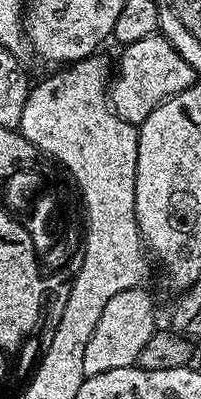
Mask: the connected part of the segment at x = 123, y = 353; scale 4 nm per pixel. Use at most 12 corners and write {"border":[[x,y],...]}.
{"border":[[139,288],[108,300],[84,348],[86,377],[128,368],[154,335]]}

